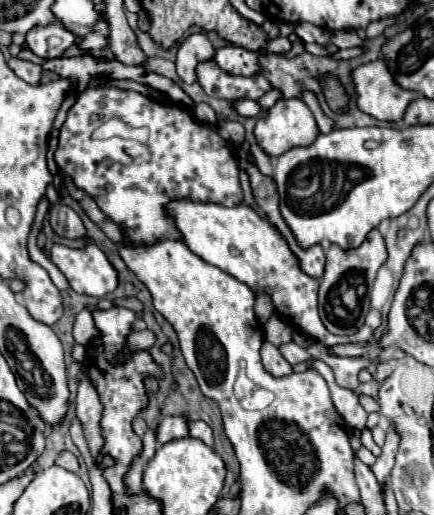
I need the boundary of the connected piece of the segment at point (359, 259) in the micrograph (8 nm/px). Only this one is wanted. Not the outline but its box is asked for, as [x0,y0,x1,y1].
[319,229,387,335]

